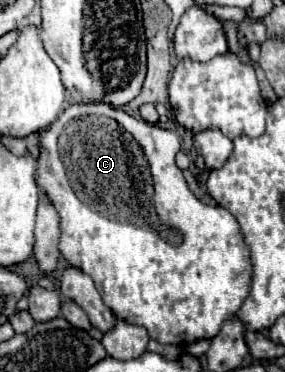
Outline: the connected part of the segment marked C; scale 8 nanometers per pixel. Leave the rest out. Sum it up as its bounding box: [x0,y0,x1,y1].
[35,102,251,346]

